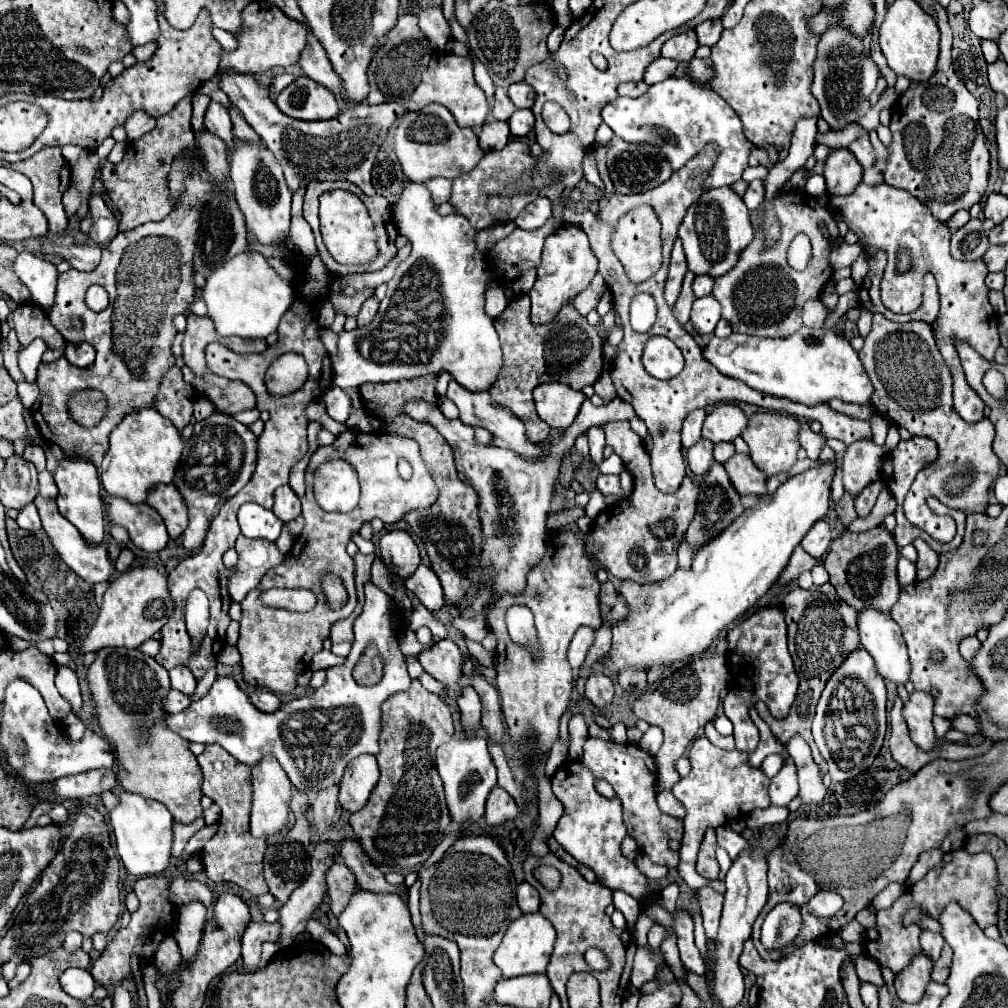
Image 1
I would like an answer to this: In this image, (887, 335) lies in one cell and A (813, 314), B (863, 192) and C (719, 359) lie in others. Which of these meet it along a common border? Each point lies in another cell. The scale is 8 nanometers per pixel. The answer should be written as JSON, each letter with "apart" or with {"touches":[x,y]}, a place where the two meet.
{"A":"apart","B":{"touches":[952,380]},"C":{"touches":[868,378]}}

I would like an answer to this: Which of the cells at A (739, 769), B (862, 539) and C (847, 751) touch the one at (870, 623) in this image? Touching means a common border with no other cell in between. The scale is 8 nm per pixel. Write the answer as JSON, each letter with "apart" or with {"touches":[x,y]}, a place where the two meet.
{"A":"apart","B":{"touches":[874,608]},"C":{"touches":[874,662]}}

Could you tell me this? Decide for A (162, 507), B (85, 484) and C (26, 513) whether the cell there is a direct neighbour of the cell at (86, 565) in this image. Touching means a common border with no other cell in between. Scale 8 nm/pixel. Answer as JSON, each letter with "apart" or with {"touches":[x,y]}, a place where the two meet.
{"A":"apart","B":{"touches":[75,527]},"C":{"touches":[38,513]}}

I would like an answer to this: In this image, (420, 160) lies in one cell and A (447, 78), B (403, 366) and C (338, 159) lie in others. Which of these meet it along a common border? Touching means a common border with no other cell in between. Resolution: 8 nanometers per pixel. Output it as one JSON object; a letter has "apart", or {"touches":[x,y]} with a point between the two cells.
{"A":{"touches":[448,110]},"B":{"touches":[421,183]},"C":{"touches":[397,119]}}

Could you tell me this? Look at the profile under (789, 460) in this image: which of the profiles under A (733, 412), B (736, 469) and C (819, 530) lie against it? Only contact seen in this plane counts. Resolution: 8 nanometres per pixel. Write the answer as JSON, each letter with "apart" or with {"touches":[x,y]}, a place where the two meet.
{"A":{"touches":[745,428]},"B":{"touches":[757,466]},"C":"apart"}

